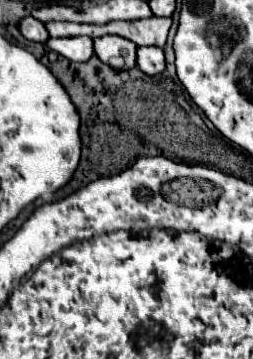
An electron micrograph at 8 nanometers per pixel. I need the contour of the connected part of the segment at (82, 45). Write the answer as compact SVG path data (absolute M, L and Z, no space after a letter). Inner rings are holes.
M88 36L50 38L46 46L72 62L88 62L94 56L94 42Z

